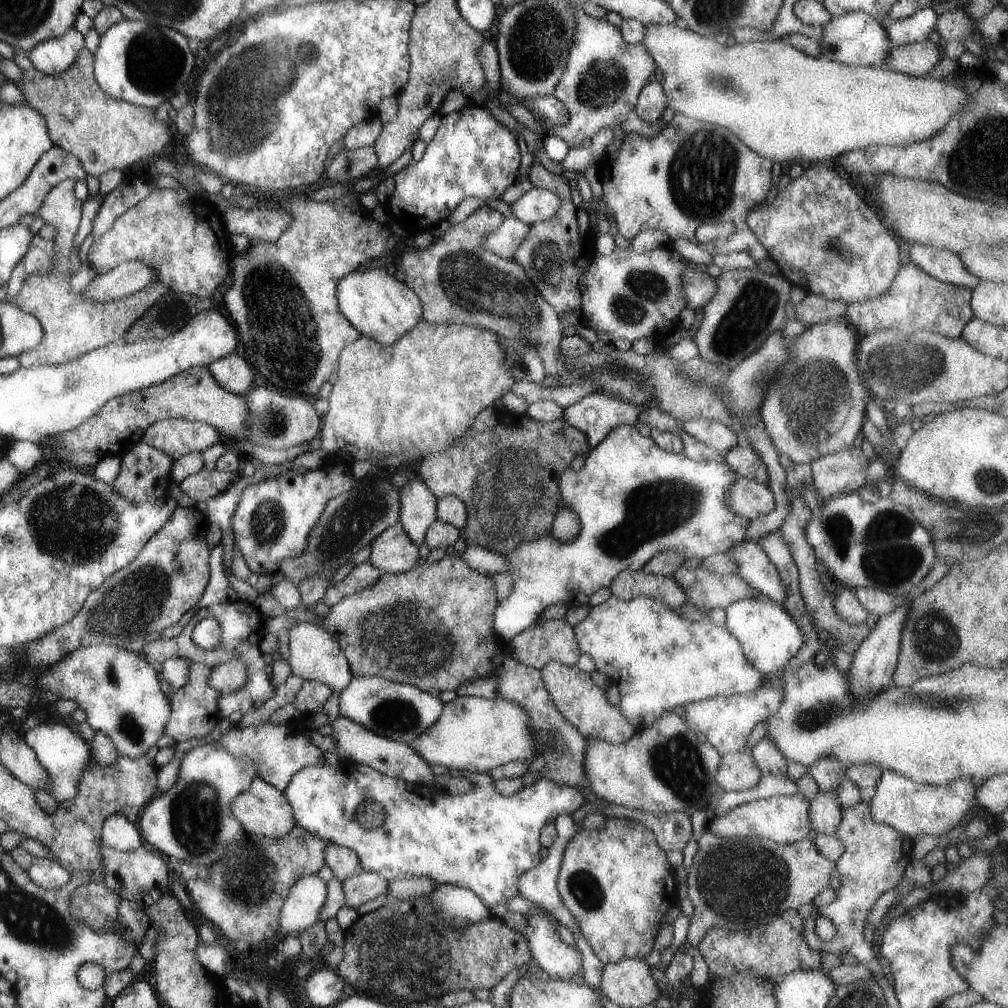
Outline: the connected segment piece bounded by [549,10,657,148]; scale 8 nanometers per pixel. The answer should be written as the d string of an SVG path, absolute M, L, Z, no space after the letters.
M578 10L575 14L575 39L569 50L564 74L560 77L551 94L568 109L569 119L565 125L554 127L549 131L572 147L579 147L586 138L591 138L602 130L618 126L634 112L640 91L649 83L648 78L654 74L657 66L642 43L628 44L616 25L610 24L605 17L601 19L588 16Z

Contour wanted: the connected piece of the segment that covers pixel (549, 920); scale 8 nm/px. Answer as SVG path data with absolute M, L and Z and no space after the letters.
M546 911L545 914L525 915L528 919L526 928L527 945L531 958L548 976L570 981L580 979L582 955L575 945L564 943L558 935L558 922Z

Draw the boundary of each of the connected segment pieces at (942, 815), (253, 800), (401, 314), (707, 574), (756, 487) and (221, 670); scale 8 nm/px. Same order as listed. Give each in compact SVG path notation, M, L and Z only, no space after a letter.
M886 769L876 783L869 813L877 823L895 828L913 842L924 835L947 837L956 826L970 818L971 808L976 804L976 791L969 778L957 778L946 786L934 786L917 783Z
M258 775L254 777L248 790L231 800L230 808L233 817L243 826L244 832L253 835L281 839L297 826L293 819L292 807L285 799L283 791L278 790Z
M356 270L344 277L336 289L340 312L361 336L378 341L381 345L394 344L404 333L423 320L423 306L404 282L398 281L386 270Z
M680 566L672 577L683 588L687 602L704 612L718 607L725 609L733 602L759 597L759 592L736 573L721 575L700 566L694 570Z
M748 477L735 479L726 495L726 502L735 515L749 521L766 516L775 509L771 488Z
M236 657L227 663L216 665L208 679L209 685L222 694L233 693L235 690L242 688L246 681L247 668Z

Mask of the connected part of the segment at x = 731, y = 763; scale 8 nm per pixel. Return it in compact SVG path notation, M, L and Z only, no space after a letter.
M744 750L722 755L715 779L724 792L745 791L755 787L762 775L754 757Z

